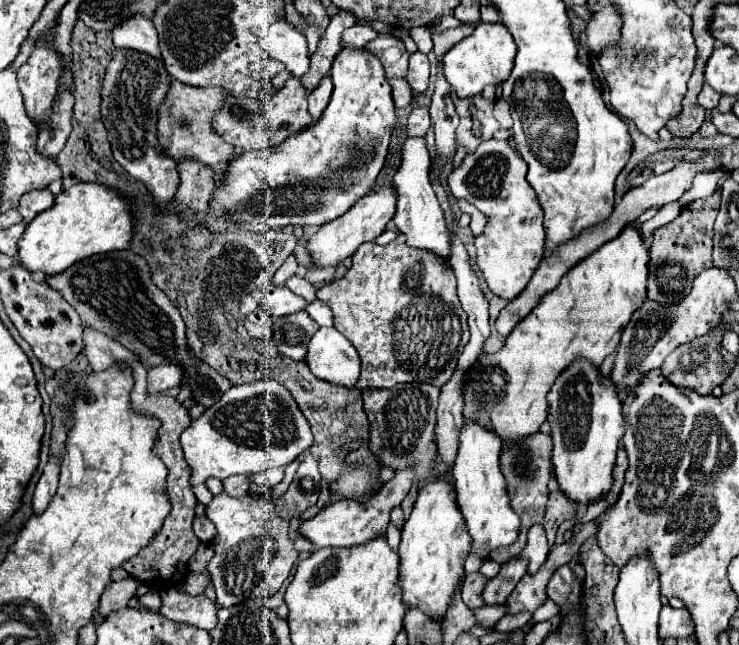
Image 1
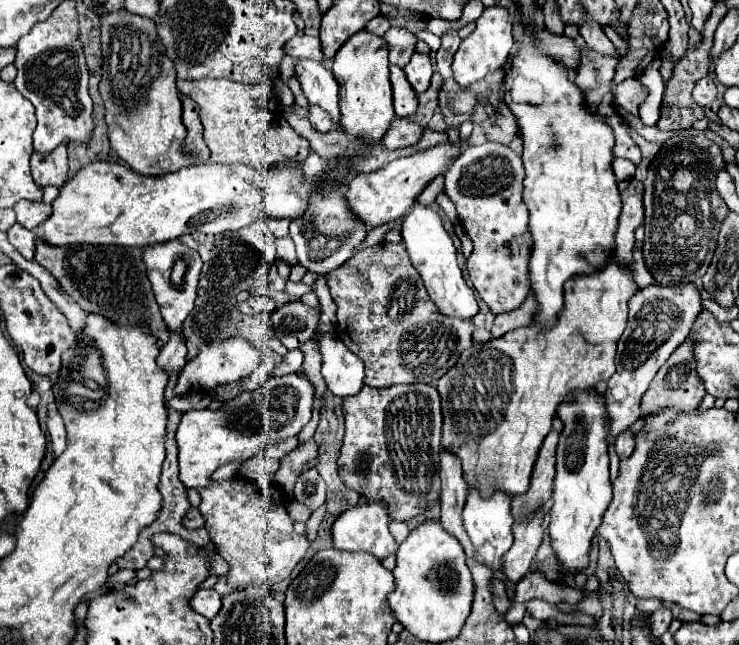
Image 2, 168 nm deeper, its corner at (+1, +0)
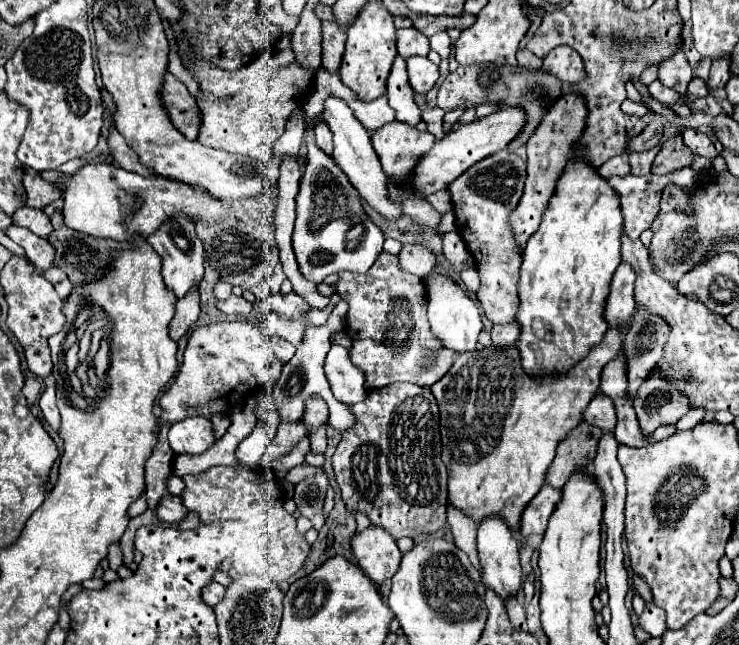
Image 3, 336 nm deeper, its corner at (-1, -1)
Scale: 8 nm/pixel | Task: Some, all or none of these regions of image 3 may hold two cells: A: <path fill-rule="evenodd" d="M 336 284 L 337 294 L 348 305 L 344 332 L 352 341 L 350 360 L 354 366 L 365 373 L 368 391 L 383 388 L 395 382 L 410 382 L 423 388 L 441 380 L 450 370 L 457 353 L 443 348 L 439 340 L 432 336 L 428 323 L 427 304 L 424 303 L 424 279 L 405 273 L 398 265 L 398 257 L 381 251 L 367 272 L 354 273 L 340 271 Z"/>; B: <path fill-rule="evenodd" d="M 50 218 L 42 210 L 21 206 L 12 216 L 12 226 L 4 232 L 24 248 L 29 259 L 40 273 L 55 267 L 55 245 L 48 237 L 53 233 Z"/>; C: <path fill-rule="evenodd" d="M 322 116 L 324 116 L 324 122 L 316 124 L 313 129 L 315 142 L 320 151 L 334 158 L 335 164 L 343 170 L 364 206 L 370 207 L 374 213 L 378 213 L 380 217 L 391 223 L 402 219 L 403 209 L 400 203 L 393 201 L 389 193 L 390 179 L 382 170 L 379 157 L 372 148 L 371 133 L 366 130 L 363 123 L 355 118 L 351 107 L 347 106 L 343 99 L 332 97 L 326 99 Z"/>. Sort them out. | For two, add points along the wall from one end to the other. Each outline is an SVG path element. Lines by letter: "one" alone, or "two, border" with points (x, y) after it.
A: one
B: two, border (12, 225), (26, 227), (37, 235), (47, 237)
C: two, border (324, 121), (331, 133), (332, 155)

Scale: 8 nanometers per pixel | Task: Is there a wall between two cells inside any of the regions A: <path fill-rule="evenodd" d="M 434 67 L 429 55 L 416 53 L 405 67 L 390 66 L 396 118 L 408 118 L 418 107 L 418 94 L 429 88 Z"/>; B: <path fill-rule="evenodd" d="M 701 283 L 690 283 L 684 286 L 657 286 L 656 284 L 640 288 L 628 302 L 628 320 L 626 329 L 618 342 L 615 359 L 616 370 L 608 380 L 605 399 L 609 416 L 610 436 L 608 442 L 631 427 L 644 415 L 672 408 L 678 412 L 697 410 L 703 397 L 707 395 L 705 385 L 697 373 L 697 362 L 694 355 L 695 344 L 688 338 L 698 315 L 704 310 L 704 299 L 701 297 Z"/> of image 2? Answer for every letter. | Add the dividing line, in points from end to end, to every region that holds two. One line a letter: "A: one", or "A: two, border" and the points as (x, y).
A: two, border (402, 67), (406, 80), (417, 94)
B: two, border (688, 339), (664, 361), (650, 380), (640, 400), (642, 415)

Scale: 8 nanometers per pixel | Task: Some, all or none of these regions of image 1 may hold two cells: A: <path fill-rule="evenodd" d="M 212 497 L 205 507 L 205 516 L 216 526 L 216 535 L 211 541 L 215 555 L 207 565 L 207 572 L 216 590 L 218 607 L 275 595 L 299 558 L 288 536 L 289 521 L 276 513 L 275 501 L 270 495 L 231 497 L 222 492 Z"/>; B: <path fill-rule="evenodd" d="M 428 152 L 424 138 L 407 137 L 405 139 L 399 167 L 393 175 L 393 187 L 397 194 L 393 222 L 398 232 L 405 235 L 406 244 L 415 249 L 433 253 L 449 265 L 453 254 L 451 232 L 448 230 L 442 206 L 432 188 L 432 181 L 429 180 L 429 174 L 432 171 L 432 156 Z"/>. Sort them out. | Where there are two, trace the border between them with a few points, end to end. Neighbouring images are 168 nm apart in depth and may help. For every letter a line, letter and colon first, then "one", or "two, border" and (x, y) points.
A: one
B: one

